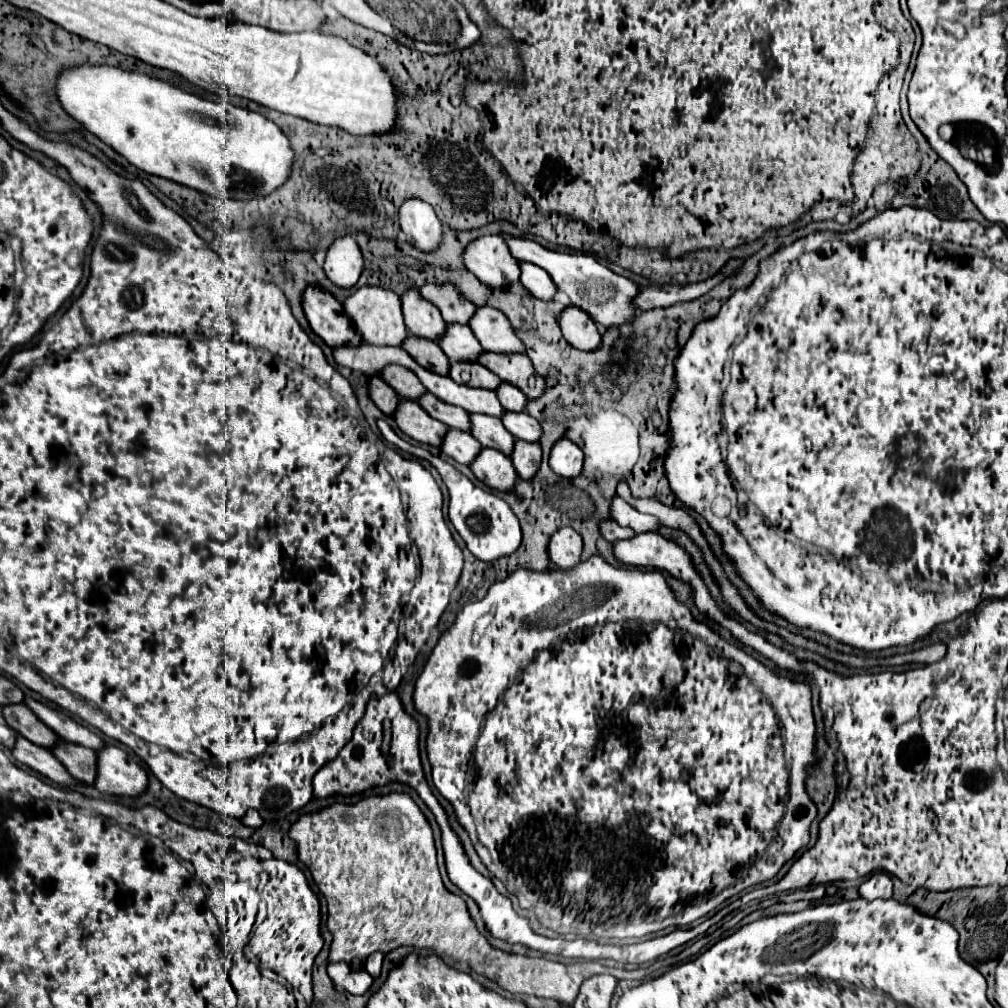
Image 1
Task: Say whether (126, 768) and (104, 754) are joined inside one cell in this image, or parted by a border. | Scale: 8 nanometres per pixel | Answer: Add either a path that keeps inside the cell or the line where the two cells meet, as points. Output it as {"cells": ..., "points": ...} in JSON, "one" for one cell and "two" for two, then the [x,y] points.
{"cells":"one","points":[[115,763]]}

